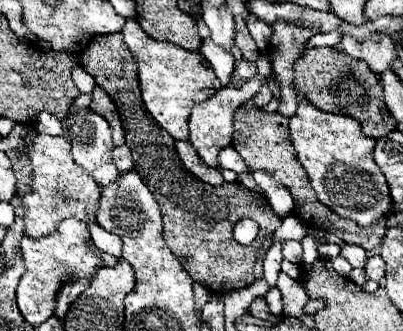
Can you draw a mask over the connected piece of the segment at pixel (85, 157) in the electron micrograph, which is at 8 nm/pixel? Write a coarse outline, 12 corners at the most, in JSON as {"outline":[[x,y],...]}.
{"outline":[[71,107],[63,137],[73,161],[101,187],[121,175],[111,127],[91,109]]}

